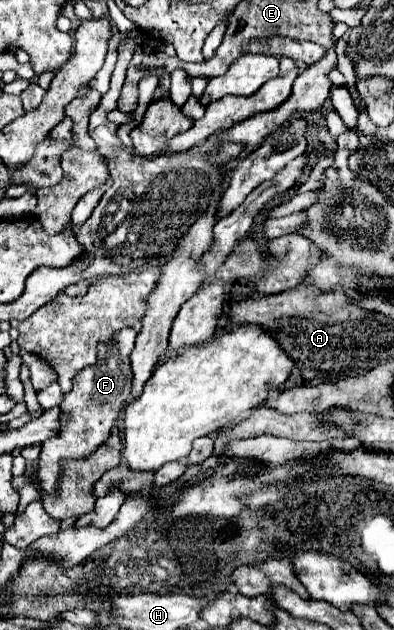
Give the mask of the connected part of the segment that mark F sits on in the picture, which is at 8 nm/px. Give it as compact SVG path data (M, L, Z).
M124 327L110 339L110 343L98 343L98 363L82 369L74 377L72 391L66 393L62 401L62 429L56 437L42 443L40 453L40 469L38 479L42 481L42 489L54 493L56 481L60 475L60 461L64 459L84 459L94 449L98 449L112 433L116 419L124 405L128 403L130 385L132 385L132 371L130 371L130 351L134 349L136 331Z

